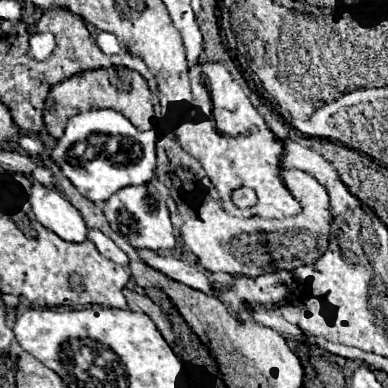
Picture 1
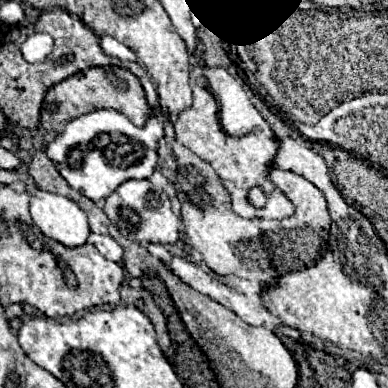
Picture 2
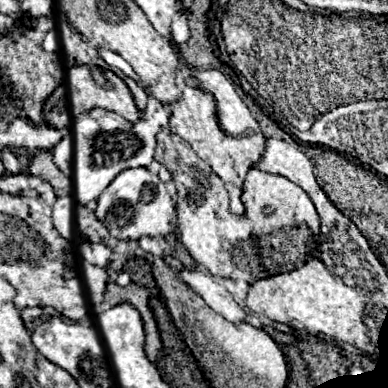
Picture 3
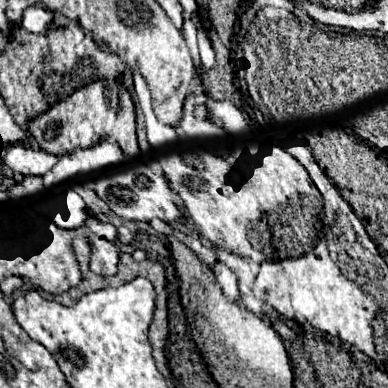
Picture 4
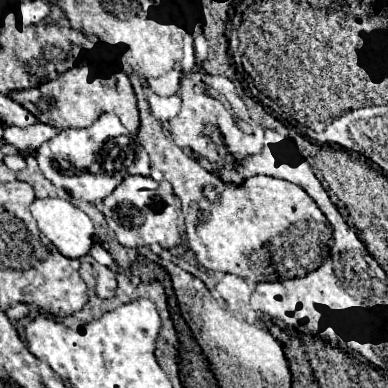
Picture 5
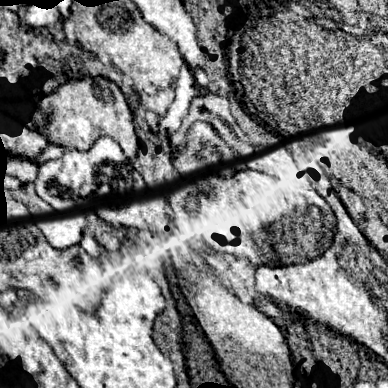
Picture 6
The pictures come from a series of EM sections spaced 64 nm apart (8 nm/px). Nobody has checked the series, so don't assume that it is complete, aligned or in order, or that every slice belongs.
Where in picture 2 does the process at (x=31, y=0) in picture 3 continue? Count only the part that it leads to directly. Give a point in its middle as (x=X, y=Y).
(x=12, y=14)

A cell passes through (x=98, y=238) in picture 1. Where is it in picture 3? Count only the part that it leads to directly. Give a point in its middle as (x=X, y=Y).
(x=97, y=254)

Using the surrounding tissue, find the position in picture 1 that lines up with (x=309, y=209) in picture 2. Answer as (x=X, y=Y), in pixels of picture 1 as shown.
(x=308, y=207)

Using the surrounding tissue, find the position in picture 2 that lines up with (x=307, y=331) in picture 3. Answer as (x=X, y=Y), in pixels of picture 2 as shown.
(x=314, y=336)

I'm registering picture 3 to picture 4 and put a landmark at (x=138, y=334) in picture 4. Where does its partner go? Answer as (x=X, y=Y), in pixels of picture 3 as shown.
(x=132, y=352)

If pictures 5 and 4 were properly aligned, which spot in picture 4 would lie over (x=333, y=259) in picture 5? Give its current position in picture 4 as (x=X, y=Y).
(x=327, y=240)

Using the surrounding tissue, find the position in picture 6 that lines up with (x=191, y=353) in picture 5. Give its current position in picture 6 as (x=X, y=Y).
(x=193, y=335)

